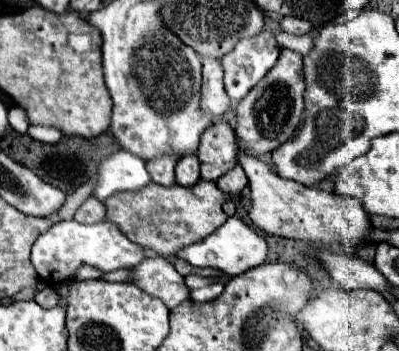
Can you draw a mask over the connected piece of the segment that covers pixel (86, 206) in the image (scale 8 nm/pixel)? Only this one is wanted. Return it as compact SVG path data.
M89 197L77 211L75 211L75 219L79 223L99 223L105 219L105 205L95 199L95 197Z

